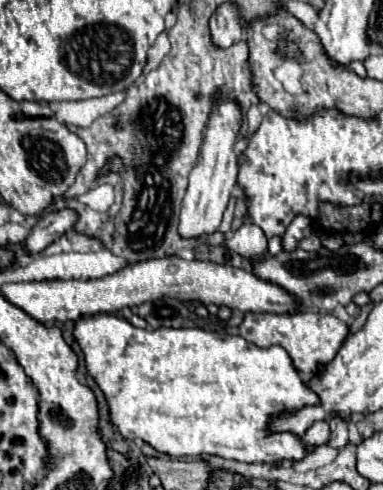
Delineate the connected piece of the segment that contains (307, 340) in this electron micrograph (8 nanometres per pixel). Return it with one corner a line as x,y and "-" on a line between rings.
248,312
244,316
244,322
240,324
240,336
250,340
252,344
260,348
270,348
270,346
282,346
298,372
302,374
312,374
314,370
322,368
328,364
340,350
342,342
348,336
348,324
338,320
330,312
294,312
294,314
254,314

